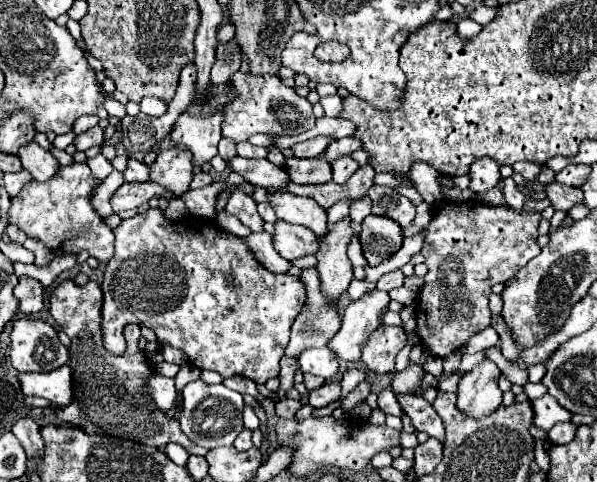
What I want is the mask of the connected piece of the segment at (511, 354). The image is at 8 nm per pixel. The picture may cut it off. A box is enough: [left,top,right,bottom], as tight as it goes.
[492,317,521,364]

